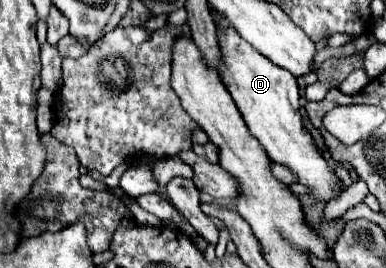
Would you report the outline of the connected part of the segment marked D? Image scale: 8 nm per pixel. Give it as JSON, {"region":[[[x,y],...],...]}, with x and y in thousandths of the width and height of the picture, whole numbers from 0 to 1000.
{"region":[[[609,108],[567,123],[567,168],[578,198],[578,310],[593,317],[588,332],[609,392],[619,399],[650,504],[676,534],[697,593],[744,623],[769,660],[769,683],[795,698],[801,728],[816,750],[847,757],[858,743],[873,743],[894,698],[847,593],[816,549],[806,496],[780,451],[769,287],[754,280],[744,257],[702,235],[687,205],[676,205],[635,146],[624,146]]]}

